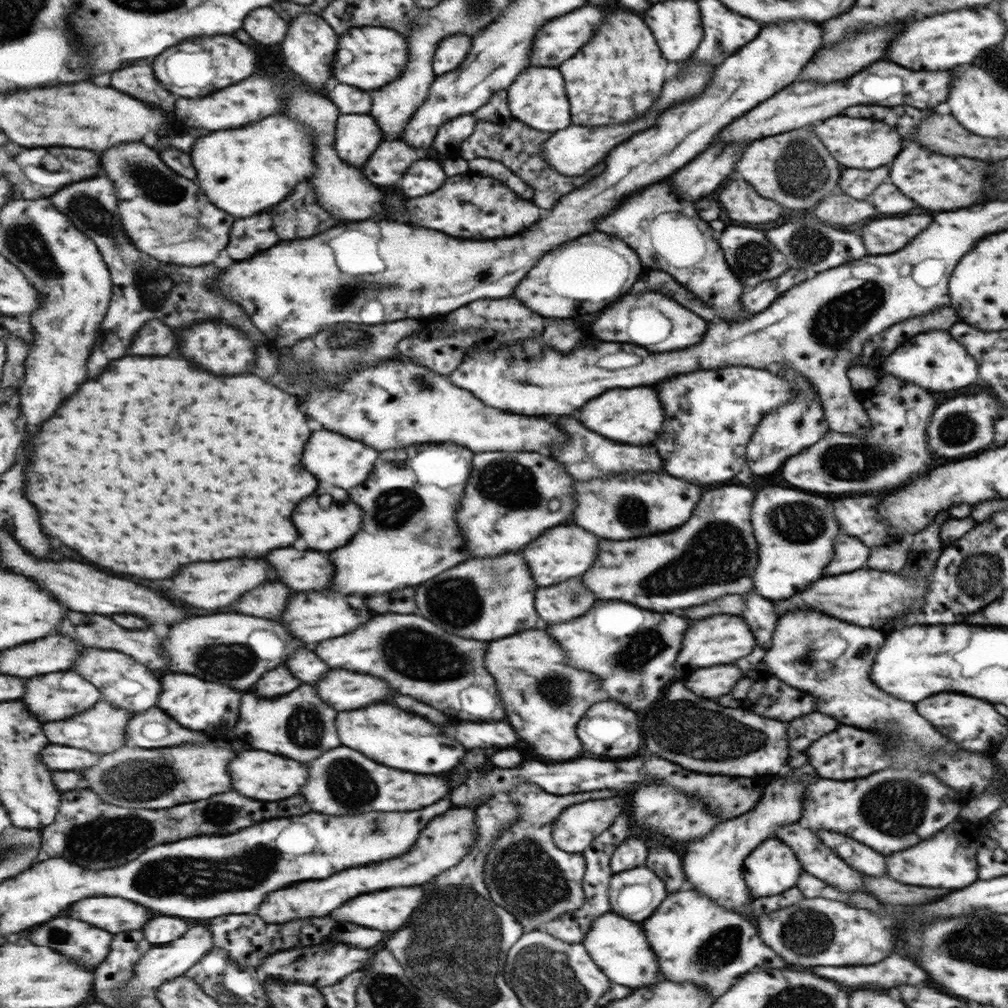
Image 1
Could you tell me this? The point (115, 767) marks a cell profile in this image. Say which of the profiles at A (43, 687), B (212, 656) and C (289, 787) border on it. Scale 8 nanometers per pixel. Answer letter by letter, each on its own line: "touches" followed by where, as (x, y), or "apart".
A: apart
B: apart
C: touches (229, 770)

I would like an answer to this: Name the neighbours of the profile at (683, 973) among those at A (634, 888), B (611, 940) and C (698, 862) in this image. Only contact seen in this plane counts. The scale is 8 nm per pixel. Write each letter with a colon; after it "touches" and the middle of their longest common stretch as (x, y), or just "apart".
A: touches (654, 909)
B: touches (652, 951)
C: touches (714, 902)

